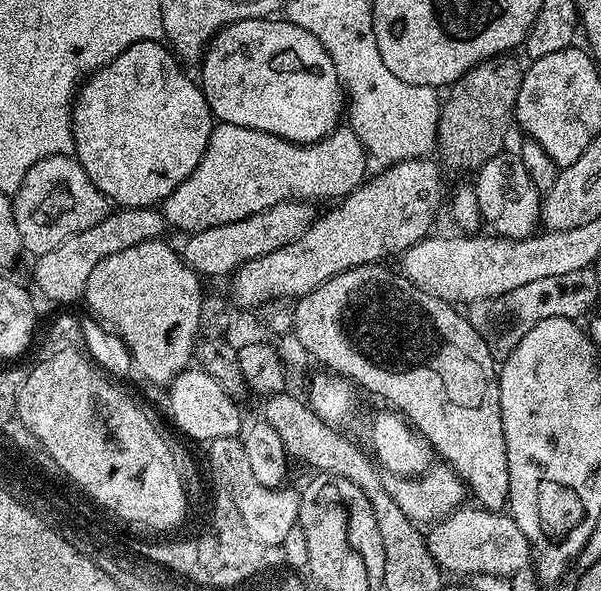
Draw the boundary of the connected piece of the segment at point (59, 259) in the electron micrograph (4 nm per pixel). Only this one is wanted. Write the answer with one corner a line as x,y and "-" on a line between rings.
119,208
108,213
105,220
101,220
93,228
85,228
85,232
77,232
65,240
65,244
57,244
53,252
45,252
34,259
35,262
35,286
51,302
75,302
83,298
85,284
89,284
89,276
93,268
105,256
113,256
125,248
131,248
141,242
148,242
150,238
163,238
168,229
167,222
163,218
162,209
159,208

